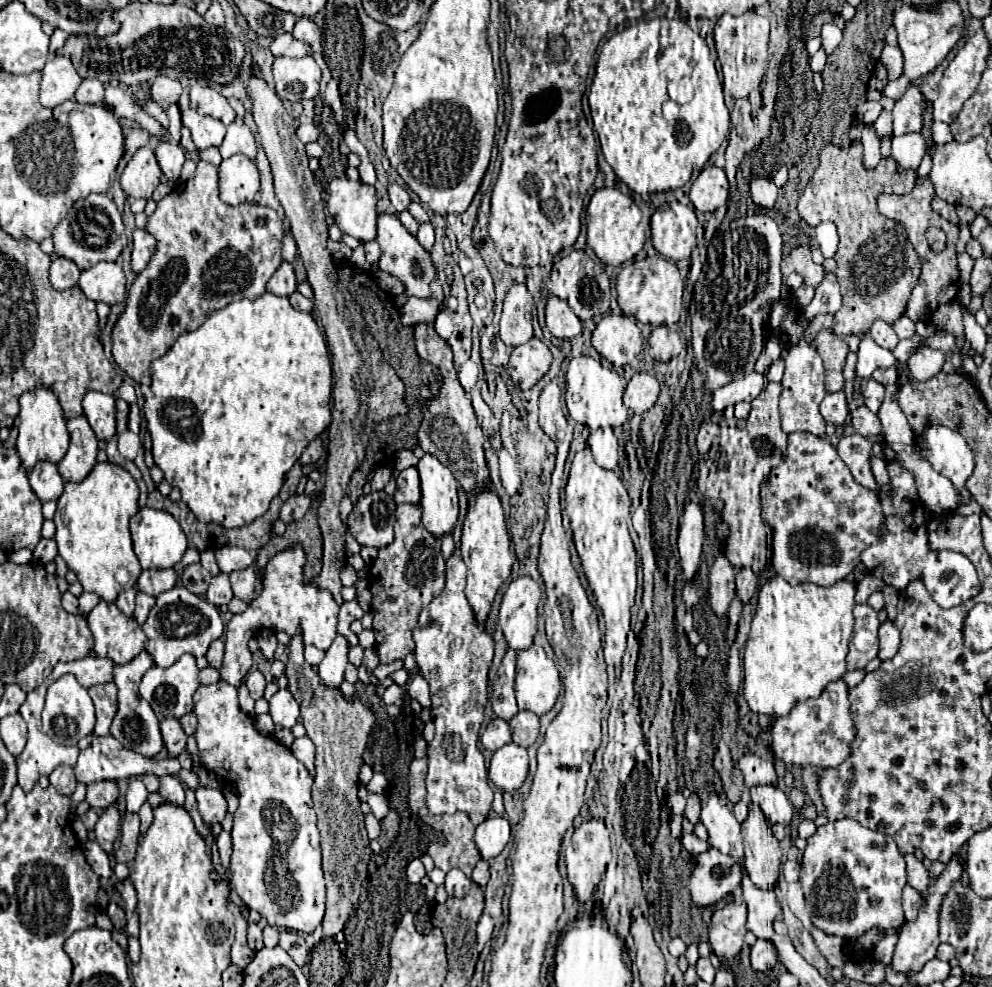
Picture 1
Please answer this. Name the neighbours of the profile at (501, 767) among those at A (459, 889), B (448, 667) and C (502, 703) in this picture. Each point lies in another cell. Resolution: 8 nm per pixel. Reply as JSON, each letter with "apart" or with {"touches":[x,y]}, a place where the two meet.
{"A":"apart","B":{"touches":[488,777]},"C":"apart"}

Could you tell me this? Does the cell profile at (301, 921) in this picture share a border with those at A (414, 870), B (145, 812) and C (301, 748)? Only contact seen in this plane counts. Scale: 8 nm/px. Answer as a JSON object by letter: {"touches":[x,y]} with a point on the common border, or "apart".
{"A":"apart","B":"apart","C":{"touches":[300,761]}}

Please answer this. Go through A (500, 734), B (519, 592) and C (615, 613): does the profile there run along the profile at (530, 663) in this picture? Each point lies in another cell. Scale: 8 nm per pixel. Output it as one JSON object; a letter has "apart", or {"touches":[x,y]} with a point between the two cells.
{"A":"apart","B":{"touches":[525,648]},"C":"apart"}

